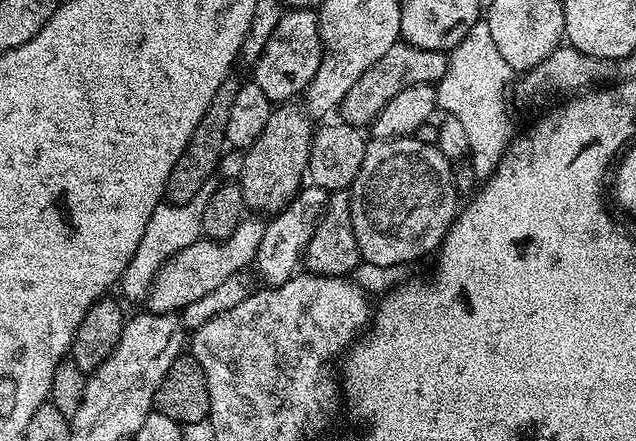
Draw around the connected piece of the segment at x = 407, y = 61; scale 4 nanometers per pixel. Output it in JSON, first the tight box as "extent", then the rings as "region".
{"extent":[339,42,449,129],"region":[[[404,42],[395,43],[391,46],[391,50],[387,50],[387,54],[383,54],[383,58],[379,58],[379,62],[375,62],[375,66],[363,70],[363,74],[351,86],[351,90],[347,90],[339,109],[340,119],[346,124],[364,129],[373,123],[376,116],[387,106],[387,102],[395,94],[399,94],[407,87],[420,84],[437,85],[448,66],[449,58],[446,53],[435,50],[419,50]]]}

